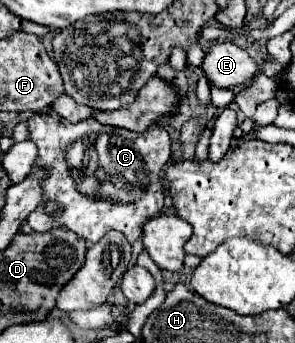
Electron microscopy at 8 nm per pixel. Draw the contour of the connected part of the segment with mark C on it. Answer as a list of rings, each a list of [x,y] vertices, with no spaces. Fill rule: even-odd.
[[[49,112],[45,116],[33,116],[29,120],[29,138],[37,144],[39,156],[35,160],[37,166],[45,166],[51,170],[51,176],[43,182],[43,202],[45,200],[57,200],[59,206],[63,208],[63,214],[59,218],[53,218],[53,214],[43,212],[43,204],[33,210],[27,216],[27,224],[35,232],[47,232],[55,226],[67,226],[73,230],[79,238],[95,244],[107,230],[119,230],[127,236],[129,242],[135,242],[141,232],[143,224],[149,222],[159,210],[163,208],[163,184],[161,184],[161,168],[167,164],[171,158],[171,138],[165,126],[161,124],[151,124],[145,132],[131,132],[125,128],[115,128],[115,126],[105,126],[91,120],[71,124],[65,118],[59,118],[55,112]],[[77,144],[77,162],[71,158],[71,148]]]

